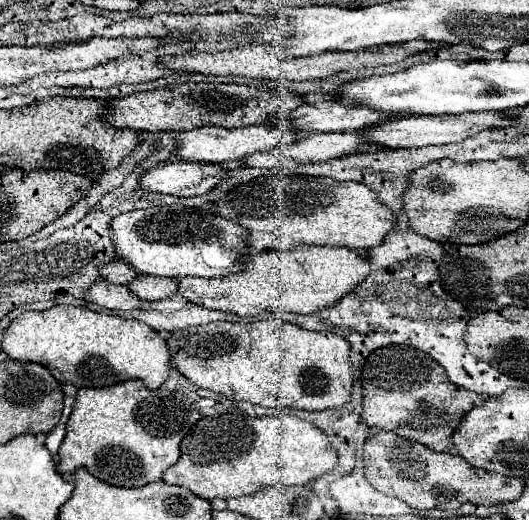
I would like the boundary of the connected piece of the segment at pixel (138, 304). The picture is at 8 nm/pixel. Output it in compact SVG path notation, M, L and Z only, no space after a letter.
M96 282L92 290L88 290L86 302L94 302L108 310L140 310L144 308L144 300L140 300L128 286L116 286L110 282Z

